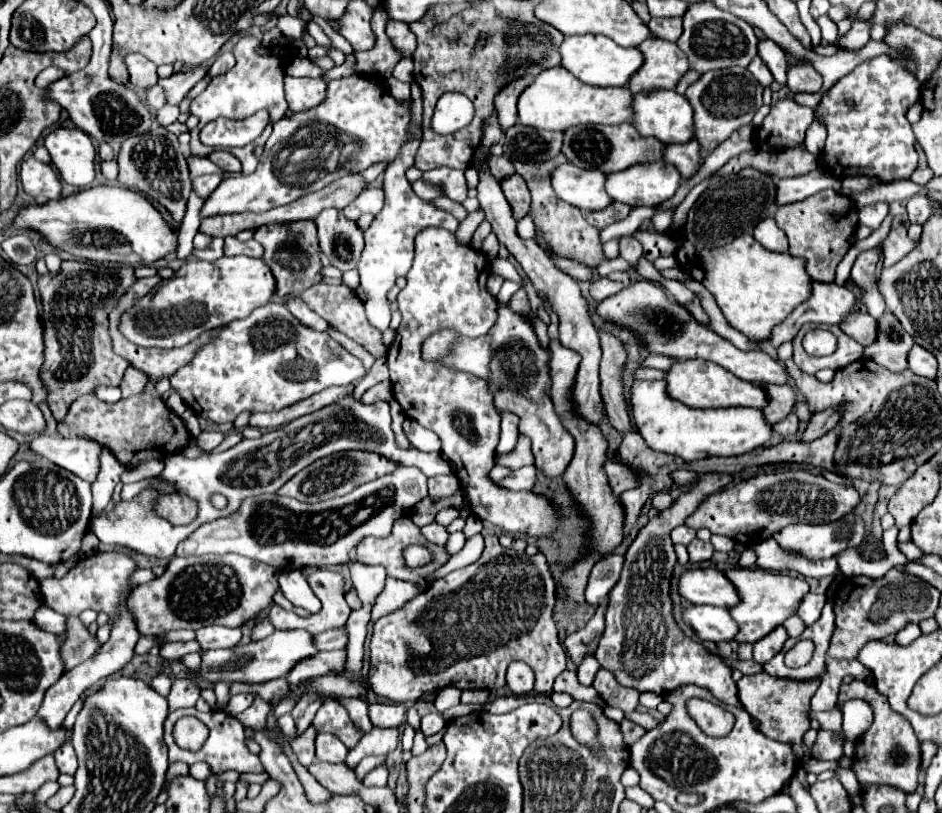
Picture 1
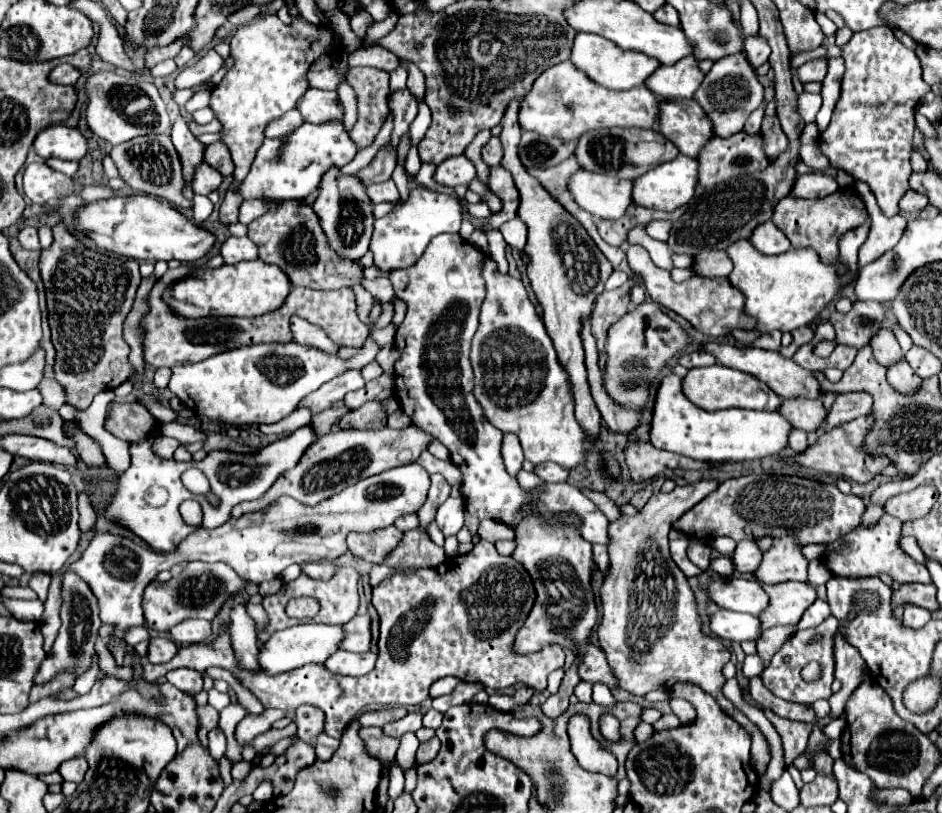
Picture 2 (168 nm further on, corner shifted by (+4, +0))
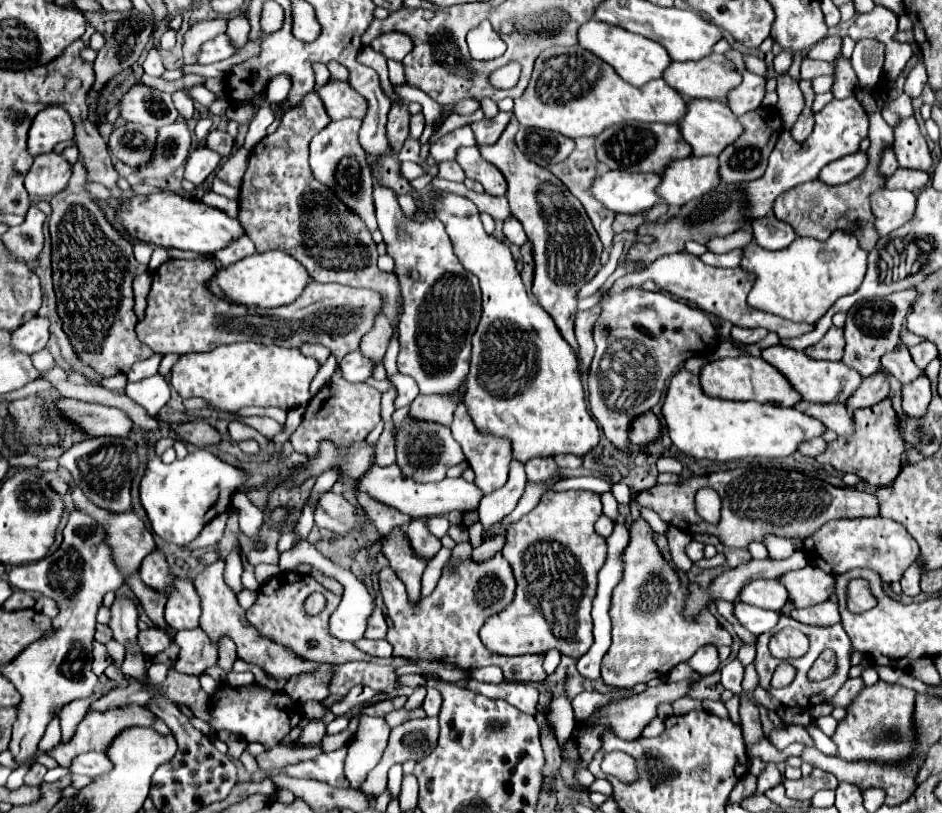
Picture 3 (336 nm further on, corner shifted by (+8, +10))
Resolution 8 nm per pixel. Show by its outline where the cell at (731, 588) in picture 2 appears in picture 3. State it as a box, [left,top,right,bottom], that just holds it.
[740,580,788,610]

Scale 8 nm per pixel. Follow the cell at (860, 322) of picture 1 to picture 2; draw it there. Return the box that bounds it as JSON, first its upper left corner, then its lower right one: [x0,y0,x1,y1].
[872,328,904,366]

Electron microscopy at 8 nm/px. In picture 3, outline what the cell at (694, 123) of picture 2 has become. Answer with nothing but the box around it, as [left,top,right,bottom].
[676,98,742,156]

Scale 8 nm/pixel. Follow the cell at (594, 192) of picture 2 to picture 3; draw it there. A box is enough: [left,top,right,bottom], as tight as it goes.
[592,170,660,214]

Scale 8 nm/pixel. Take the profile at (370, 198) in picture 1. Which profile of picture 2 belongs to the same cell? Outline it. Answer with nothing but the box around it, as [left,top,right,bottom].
[368,180,400,204]

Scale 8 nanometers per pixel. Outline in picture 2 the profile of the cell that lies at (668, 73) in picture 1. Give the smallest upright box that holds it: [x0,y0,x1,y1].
[646,56,704,100]

